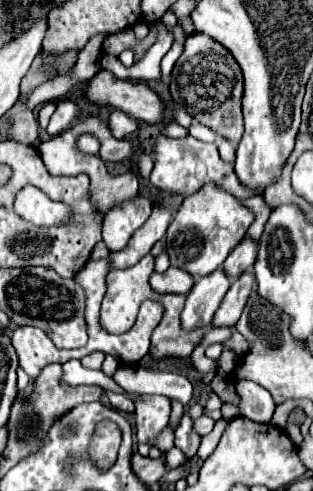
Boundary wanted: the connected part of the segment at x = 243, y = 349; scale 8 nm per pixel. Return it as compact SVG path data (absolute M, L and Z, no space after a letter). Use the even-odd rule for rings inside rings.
M236 330L232 331L232 336L222 345L233 350L238 356L244 355L250 349L249 342Z

